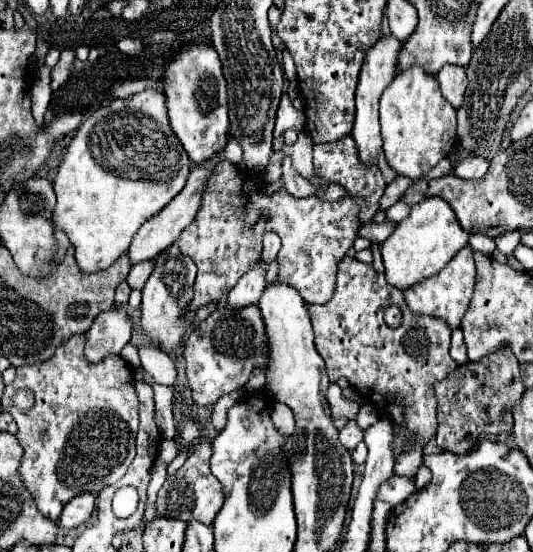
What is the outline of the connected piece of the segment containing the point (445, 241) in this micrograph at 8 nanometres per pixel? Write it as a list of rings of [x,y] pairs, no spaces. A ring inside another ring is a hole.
[[[429,198],[411,208],[411,214],[397,224],[395,232],[381,244],[381,254],[385,262],[385,278],[391,286],[401,292],[409,290],[417,282],[435,276],[445,264],[467,246],[469,234],[459,226],[451,206],[441,198]]]

